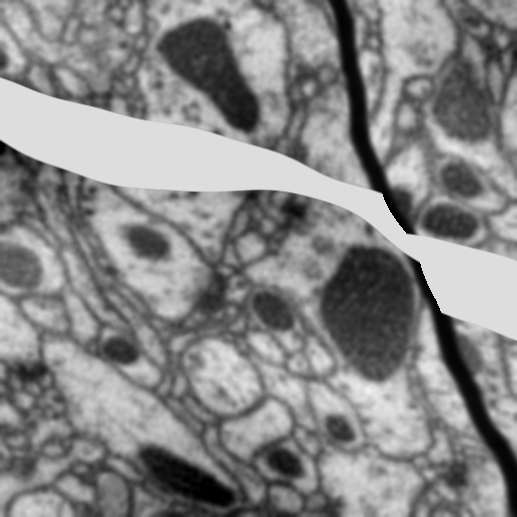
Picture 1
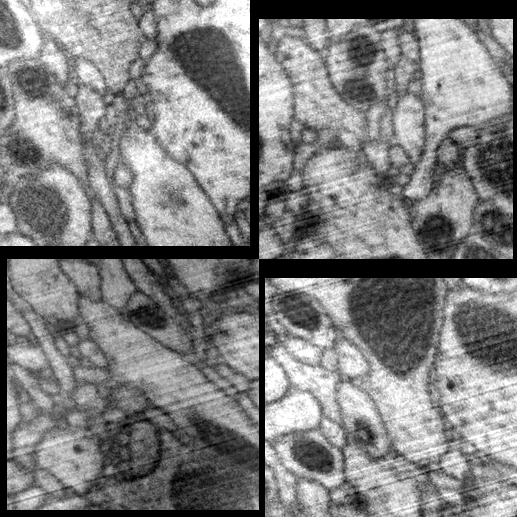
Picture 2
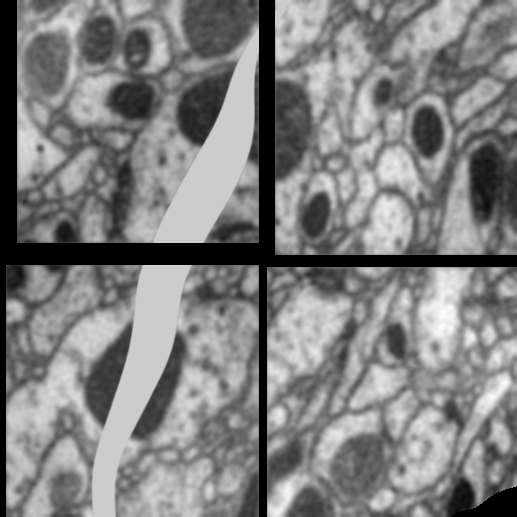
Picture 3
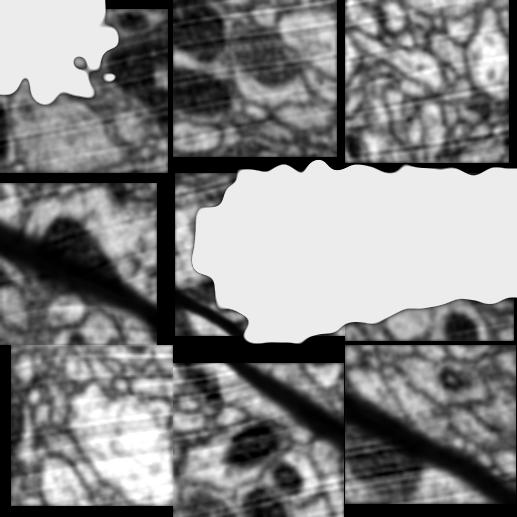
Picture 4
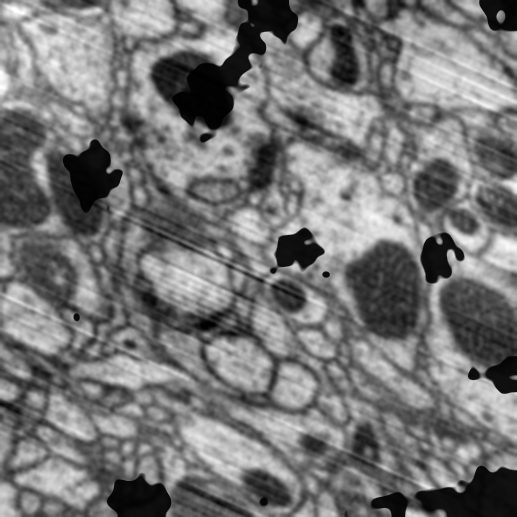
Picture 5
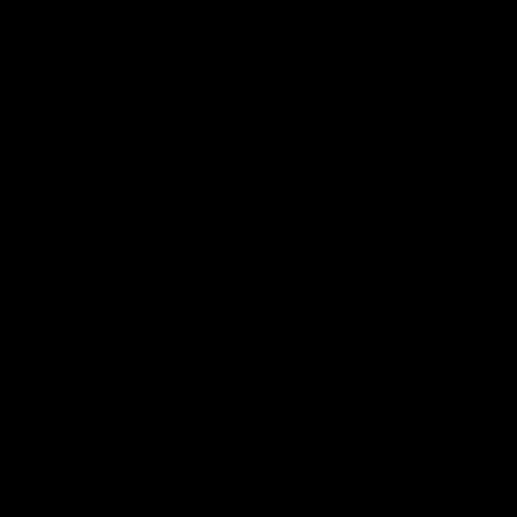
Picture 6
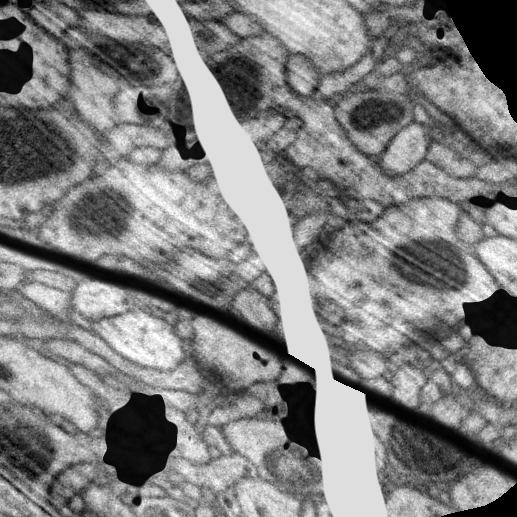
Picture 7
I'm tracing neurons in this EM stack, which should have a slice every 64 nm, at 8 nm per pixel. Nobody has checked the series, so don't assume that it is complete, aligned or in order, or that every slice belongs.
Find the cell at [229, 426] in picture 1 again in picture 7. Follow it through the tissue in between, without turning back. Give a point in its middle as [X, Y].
[91, 299]

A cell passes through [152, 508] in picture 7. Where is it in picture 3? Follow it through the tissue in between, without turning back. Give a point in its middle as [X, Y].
[498, 386]

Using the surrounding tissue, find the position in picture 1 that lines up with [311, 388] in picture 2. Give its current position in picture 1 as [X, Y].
[285, 392]

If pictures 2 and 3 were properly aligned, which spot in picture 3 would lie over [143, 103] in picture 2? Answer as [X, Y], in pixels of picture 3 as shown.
[213, 431]

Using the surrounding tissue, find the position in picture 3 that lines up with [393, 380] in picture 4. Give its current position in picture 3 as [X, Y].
[348, 116]

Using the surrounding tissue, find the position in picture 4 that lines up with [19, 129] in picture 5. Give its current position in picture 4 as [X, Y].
[130, 67]

